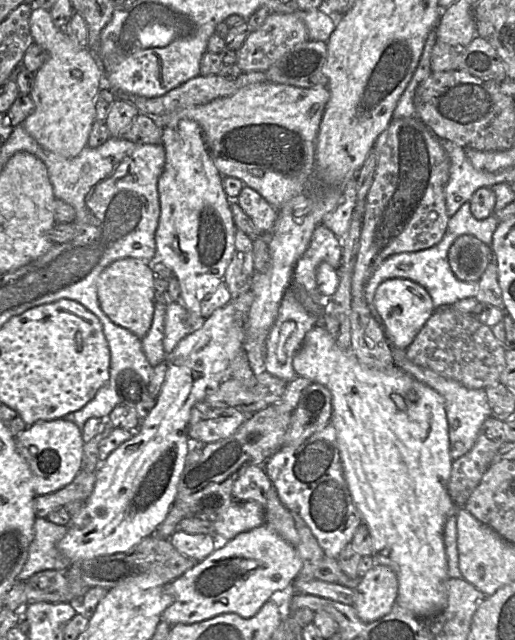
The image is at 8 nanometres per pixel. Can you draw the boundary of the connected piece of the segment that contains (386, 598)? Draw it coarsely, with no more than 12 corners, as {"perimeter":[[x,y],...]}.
{"perimeter":[[376,564],[355,588],[354,608],[367,623],[397,603],[398,579]]}

